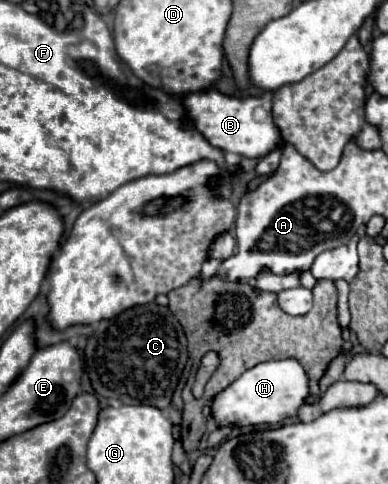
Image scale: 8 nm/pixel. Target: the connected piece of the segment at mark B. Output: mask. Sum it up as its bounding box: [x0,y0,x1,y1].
[185,90,281,158]

